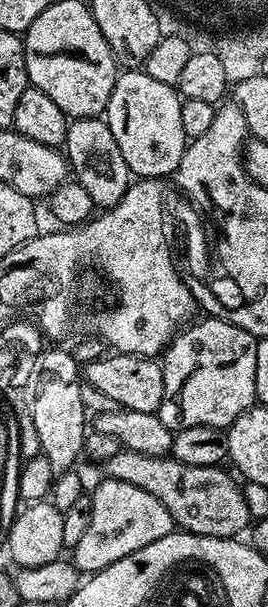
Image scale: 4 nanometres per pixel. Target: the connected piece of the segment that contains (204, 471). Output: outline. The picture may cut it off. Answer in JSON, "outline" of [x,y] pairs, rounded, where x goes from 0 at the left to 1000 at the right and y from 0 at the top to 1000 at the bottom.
{"outline":[[[451,738],[440,750],[410,750],[403,759],[384,761],[381,773],[384,784],[407,792],[500,796],[500,802],[560,809],[560,815],[575,815],[575,822],[590,822],[590,829],[634,842],[646,860],[683,876],[877,886],[910,870],[910,876],[929,870],[910,807],[899,794],[847,771],[813,766],[739,769],[724,763],[679,763],[638,750],[578,753]]]}

